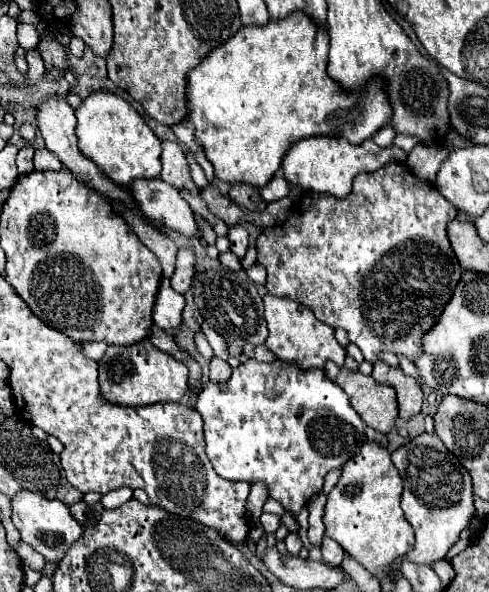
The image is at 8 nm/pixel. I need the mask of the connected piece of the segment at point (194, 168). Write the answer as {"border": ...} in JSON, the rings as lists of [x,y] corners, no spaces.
{"border":[[[189,153],[187,155],[187,159],[189,159],[189,167],[191,167],[191,177],[193,177],[193,181],[201,187],[201,189],[205,189],[205,187],[209,187],[211,183],[207,181],[207,177],[205,177],[205,173],[203,173],[203,169],[199,167],[199,163],[193,159],[193,155]]]}

